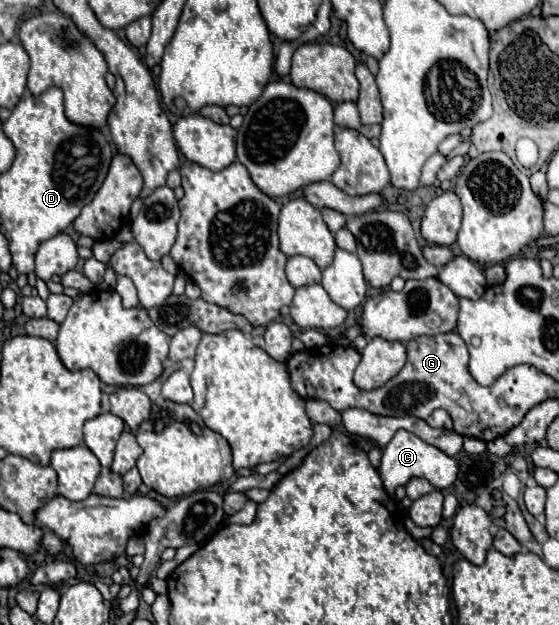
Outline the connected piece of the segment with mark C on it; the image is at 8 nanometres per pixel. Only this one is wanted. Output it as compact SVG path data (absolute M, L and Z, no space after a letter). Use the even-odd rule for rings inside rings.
M398 430L382 454L382 462L380 462L378 472L380 472L380 478L382 478L386 492L392 496L398 486L406 486L412 478L426 478L438 490L450 488L457 478L458 464L454 458L446 456L438 448L422 442L416 434L406 432L406 430Z

